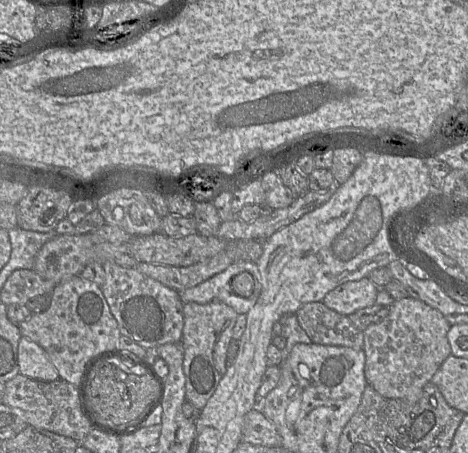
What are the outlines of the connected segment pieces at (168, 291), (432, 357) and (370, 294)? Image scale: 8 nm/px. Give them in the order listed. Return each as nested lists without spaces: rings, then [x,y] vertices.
[[[104,262],[102,266],[105,282],[101,290],[121,335],[131,338],[145,349],[181,342],[184,304],[177,290],[144,275],[136,268],[125,268],[114,262]]]
[[[410,296],[395,300],[388,315],[364,330],[364,375],[384,399],[417,402],[423,387],[431,381],[441,364],[451,355],[447,338],[451,325],[438,310]]]
[[[364,277],[338,285],[325,295],[322,302],[329,309],[349,316],[359,309],[375,305],[378,290],[368,277]]]

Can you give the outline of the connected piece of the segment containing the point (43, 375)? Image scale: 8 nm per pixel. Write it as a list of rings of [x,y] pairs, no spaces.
[[[26,337],[18,344],[19,373],[33,380],[55,381],[59,375],[42,347]]]

